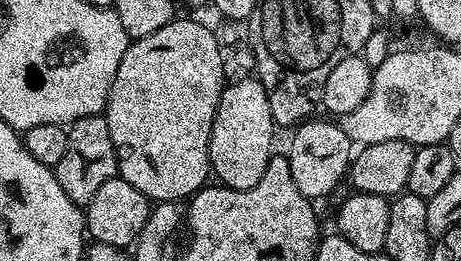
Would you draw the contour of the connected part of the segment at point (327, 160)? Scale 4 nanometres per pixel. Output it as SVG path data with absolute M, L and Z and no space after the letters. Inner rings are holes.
M308 118L294 129L295 137L291 140L291 149L285 152L289 162L289 170L293 170L293 182L297 182L297 190L309 198L327 196L339 183L344 183L353 159L351 139L341 130L334 119L319 120Z

